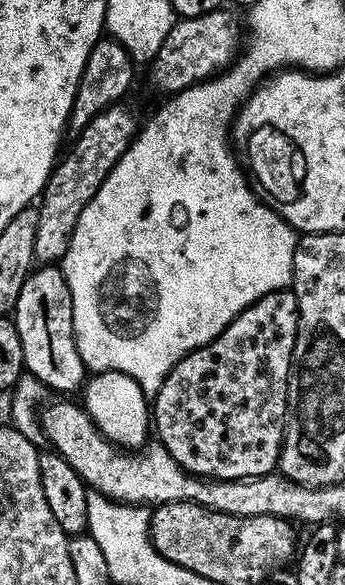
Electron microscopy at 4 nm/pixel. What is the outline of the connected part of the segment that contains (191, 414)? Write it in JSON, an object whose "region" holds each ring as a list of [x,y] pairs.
{"region":[[[292,290],[272,291],[241,311],[207,345],[173,366],[151,403],[156,438],[181,468],[209,481],[257,479],[278,466],[290,414],[289,368],[297,340],[297,298]]]}

